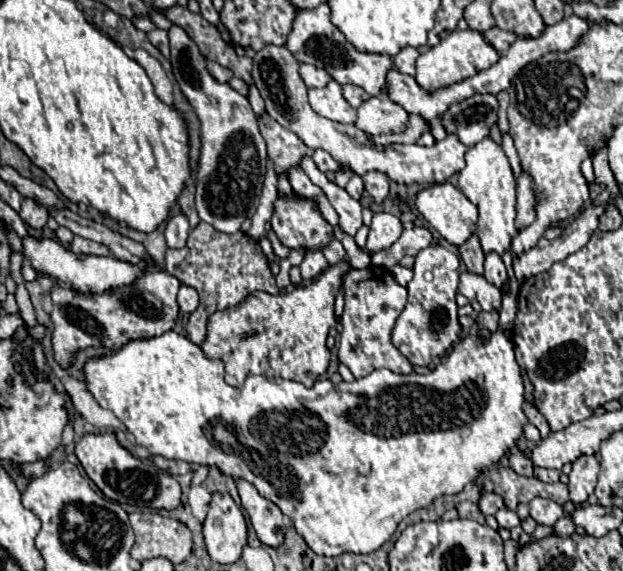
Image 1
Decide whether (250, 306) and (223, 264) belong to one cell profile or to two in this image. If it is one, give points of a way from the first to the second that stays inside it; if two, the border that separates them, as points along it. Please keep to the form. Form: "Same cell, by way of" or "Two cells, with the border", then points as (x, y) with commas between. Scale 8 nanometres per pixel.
Two cells, with the border (210, 317), (215, 311), (222, 311), (223, 309), (237, 306), (245, 297), (248, 297), (255, 291), (264, 291), (271, 295), (278, 295), (280, 292)

